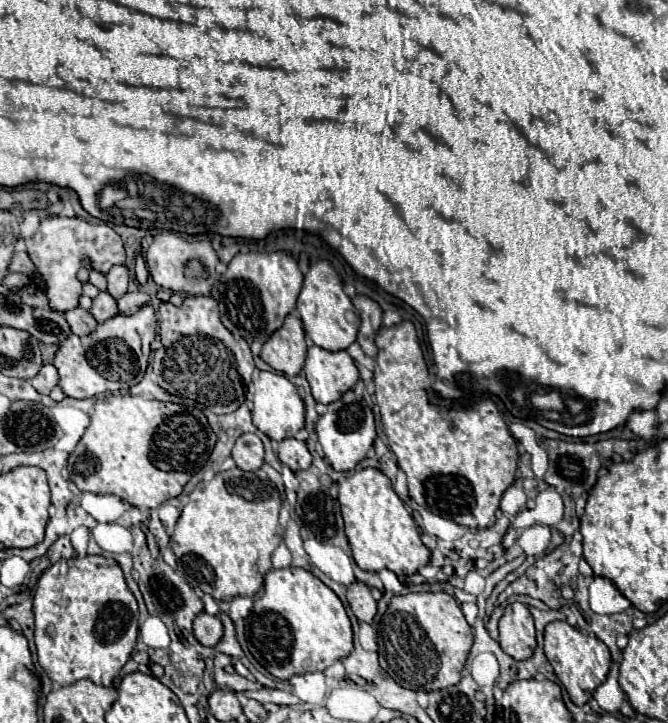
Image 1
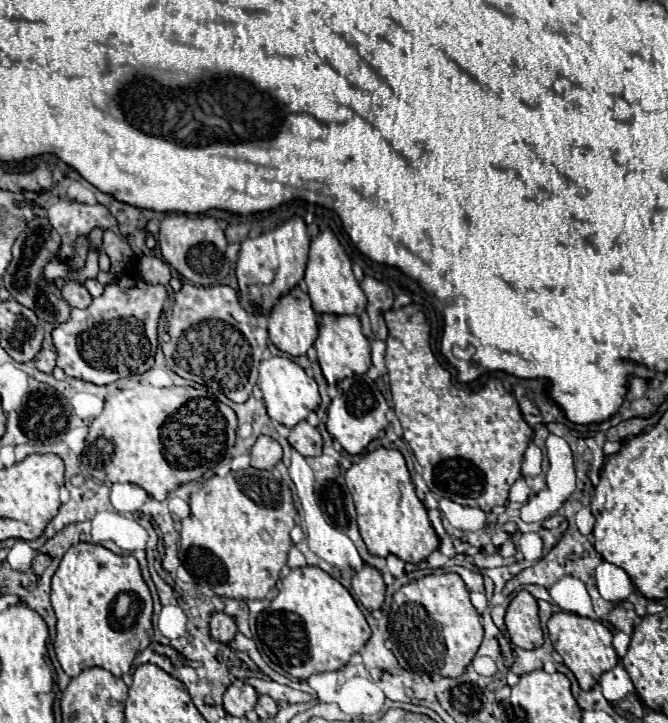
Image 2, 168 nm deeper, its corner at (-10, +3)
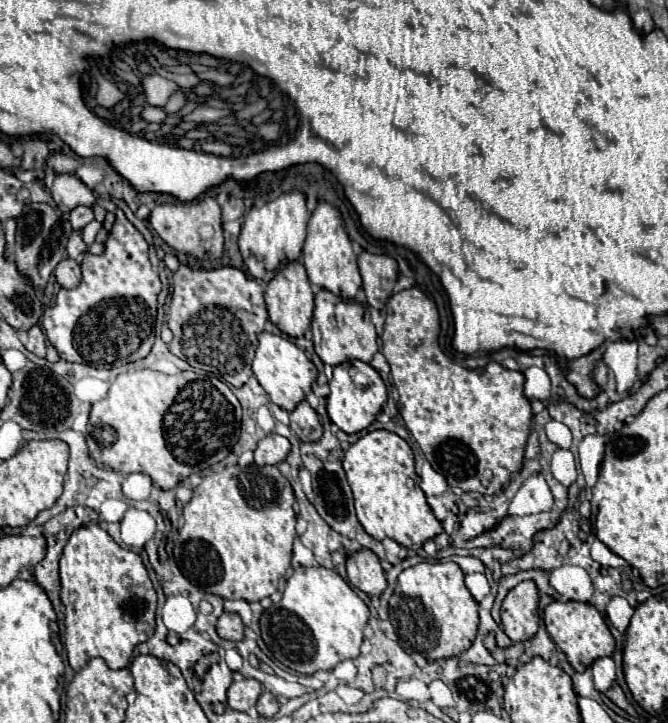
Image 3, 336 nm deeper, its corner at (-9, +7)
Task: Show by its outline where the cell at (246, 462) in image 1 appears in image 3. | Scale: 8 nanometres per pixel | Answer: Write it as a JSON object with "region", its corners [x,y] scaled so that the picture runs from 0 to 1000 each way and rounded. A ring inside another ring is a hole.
{"region":[[[400,600],[388,614],[385,614],[385,622],[382,622],[382,642],[385,645],[397,645],[397,642],[406,642],[406,645],[415,645],[418,639],[424,639],[430,633],[436,622],[436,614],[430,606],[418,603],[418,600]]]}

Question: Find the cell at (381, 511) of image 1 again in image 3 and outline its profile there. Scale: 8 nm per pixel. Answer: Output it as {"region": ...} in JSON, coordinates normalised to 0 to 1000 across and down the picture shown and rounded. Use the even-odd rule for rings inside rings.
{"region":[[[558,595],[543,600],[516,622],[513,647],[531,689],[531,705],[540,728],[564,747],[585,744],[600,755],[630,755],[636,747],[663,736],[660,722],[636,694],[621,656],[621,633],[615,617],[582,595]]]}

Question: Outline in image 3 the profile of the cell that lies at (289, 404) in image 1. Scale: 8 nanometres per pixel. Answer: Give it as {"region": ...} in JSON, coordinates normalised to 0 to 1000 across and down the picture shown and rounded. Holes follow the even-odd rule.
{"region":[[[391,459],[385,467],[388,467],[388,479],[385,479],[382,495],[376,501],[379,517],[385,520],[388,531],[403,545],[406,556],[412,556],[415,562],[436,570],[451,553],[457,553],[457,545],[466,539],[466,531],[475,523],[475,509],[457,492],[457,487],[448,479],[442,479],[433,467],[403,462],[403,459]]]}

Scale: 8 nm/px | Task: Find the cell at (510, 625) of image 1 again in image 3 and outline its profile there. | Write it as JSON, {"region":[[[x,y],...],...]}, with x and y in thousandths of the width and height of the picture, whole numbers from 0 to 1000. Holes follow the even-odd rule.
{"region":[[[798,802],[777,805],[762,816],[750,835],[750,866],[771,888],[801,880],[807,869],[807,816]]]}

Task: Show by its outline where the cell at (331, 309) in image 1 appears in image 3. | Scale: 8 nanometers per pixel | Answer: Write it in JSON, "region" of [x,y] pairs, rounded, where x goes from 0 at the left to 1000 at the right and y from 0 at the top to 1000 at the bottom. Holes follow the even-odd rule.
{"region":[[[478,279],[466,296],[466,304],[460,313],[460,332],[454,340],[454,368],[460,373],[463,387],[472,396],[487,398],[516,415],[528,415],[534,401],[540,398],[534,354],[525,343],[522,324],[513,313],[513,299],[510,299],[507,288],[493,279]]]}

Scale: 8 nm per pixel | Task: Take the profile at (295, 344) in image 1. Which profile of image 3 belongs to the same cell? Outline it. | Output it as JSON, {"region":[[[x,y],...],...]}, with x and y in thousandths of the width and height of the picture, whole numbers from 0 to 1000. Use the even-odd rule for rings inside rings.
{"region":[[[445,360],[430,362],[430,368],[421,371],[409,382],[409,387],[403,387],[400,401],[397,401],[397,418],[400,418],[406,445],[415,448],[421,459],[433,462],[436,467],[457,462],[457,456],[463,454],[466,437],[469,437],[469,401],[466,401],[466,390],[463,390],[451,362],[445,362]]]}

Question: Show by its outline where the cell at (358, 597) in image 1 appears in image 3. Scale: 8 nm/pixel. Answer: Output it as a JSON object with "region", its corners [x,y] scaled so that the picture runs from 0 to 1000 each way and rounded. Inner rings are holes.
{"region":[[[549,758],[522,766],[519,799],[525,811],[537,813],[552,824],[570,824],[570,819],[579,813],[576,791],[567,780],[567,772],[561,769],[561,763],[552,763]]]}

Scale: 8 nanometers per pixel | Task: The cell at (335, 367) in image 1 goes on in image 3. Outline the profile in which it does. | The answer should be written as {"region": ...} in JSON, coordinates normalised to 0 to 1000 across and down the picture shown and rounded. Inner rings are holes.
{"region":[[[478,401],[472,407],[466,459],[469,459],[472,487],[493,506],[504,506],[504,503],[513,503],[516,498],[528,498],[528,495],[537,495],[543,501],[555,501],[558,490],[567,484],[561,451],[549,445],[543,420],[537,420],[531,415],[513,415],[493,401]]]}

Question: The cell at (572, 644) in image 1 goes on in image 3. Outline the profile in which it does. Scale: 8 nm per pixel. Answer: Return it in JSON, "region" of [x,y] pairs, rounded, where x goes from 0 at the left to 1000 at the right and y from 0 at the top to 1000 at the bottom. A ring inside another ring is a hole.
{"region":[[[831,830],[813,844],[813,858],[816,858],[822,880],[849,905],[852,918],[864,929],[873,929],[894,910],[915,907],[918,899],[921,899],[921,885],[918,885],[918,880],[912,874],[912,866],[909,866],[906,855],[882,833],[861,833],[861,830],[840,833],[840,830]]]}

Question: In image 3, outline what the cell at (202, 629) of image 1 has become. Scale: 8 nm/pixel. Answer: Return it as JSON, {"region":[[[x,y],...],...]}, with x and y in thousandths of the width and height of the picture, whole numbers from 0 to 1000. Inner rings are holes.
{"region":[[[331,849],[331,855],[325,858],[325,877],[337,885],[349,885],[358,888],[367,882],[367,863],[361,860],[358,849]]]}

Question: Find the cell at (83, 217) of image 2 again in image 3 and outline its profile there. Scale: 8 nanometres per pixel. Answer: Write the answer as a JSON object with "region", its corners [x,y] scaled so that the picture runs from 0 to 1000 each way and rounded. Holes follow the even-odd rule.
{"region":[[[85,241],[76,257],[76,268],[91,293],[106,293],[118,282],[127,285],[142,282],[139,266],[112,241]]]}

